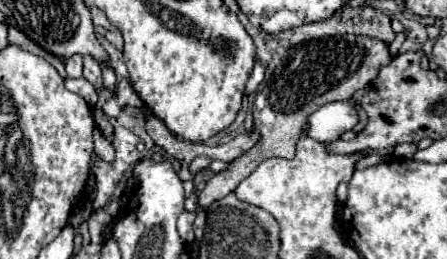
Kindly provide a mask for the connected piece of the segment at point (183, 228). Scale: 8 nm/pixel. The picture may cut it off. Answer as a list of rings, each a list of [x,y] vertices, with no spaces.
[[[183,211],[179,215],[179,221],[177,221],[177,231],[181,235],[183,241],[187,243],[195,243],[195,235],[193,235],[193,219],[195,219],[195,213],[189,213],[189,211]]]

